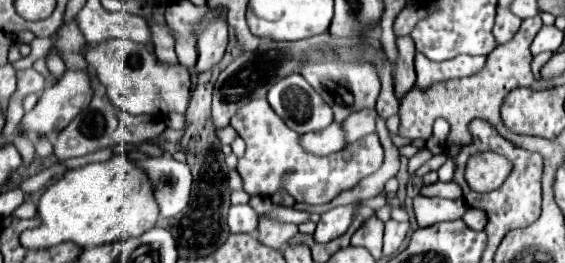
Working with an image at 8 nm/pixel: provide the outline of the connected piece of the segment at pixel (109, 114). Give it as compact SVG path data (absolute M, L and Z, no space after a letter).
M88 70L88 72L92 74L94 98L92 98L90 106L78 118L74 118L68 124L66 130L62 130L58 134L56 144L54 144L54 154L56 154L58 160L68 160L68 158L74 158L74 156L84 156L84 154L90 154L94 150L113 147L119 144L142 144L146 140L162 136L162 132L166 130L166 124L162 120L154 120L150 116L132 116L132 114L120 110L118 106L112 106L112 102L106 96L106 90L100 84L100 80L96 78L96 74L92 70Z

